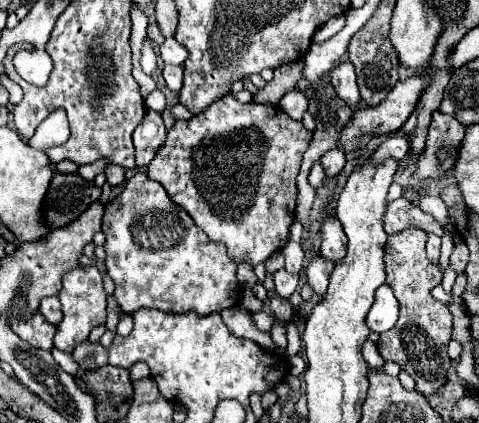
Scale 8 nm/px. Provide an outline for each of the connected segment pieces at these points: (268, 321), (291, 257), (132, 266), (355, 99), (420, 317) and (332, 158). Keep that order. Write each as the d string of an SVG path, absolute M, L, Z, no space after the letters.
M256 311L252 313L252 319L254 319L254 325L260 329L260 331L270 331L272 325L274 325L274 317L264 313L264 311Z
M288 241L288 245L282 249L282 255L286 259L286 267L284 269L288 273L296 275L302 269L302 257L304 257L300 243L298 241Z
M138 171L134 177L130 177L130 179L126 181L124 191L122 191L114 201L106 203L102 231L104 231L104 235L106 235L106 245L104 245L104 249L106 249L106 269L108 269L108 275L110 275L110 277L114 279L114 283L116 283L116 293L114 293L114 297L116 297L116 301L118 301L118 305L120 305L122 311L134 313L134 311L138 311L138 309L142 309L142 307L150 307L150 309L160 309L160 311L168 311L168 313L190 313L190 311L194 311L196 315L204 317L204 315L210 315L210 313L218 313L218 311L222 311L222 309L226 309L226 307L234 307L234 305L238 303L236 263L230 261L230 257L226 255L224 245L210 241L210 239L196 227L196 223L192 221L192 217L190 217L182 207L178 207L176 203L170 201L170 197L166 195L164 187L162 187L160 183L148 179L146 173L140 173L140 171Z
M348 61L336 65L336 69L332 69L332 73L330 73L330 79L332 79L332 87L334 87L336 95L346 105L356 107L360 103L360 91L356 85L356 75L354 75L354 69Z
M408 227L388 237L386 243L386 281L392 287L398 303L400 317L396 325L380 335L378 351L384 359L396 361L416 381L416 393L428 397L438 393L448 381L448 369L452 359L448 357L448 343L452 339L452 313L448 305L432 297L432 287L442 283L440 265L426 257L426 233L416 227Z
M336 147L336 149L328 151L328 153L324 153L320 161L324 165L326 177L338 177L342 173L344 165L346 165L346 153L340 147Z

